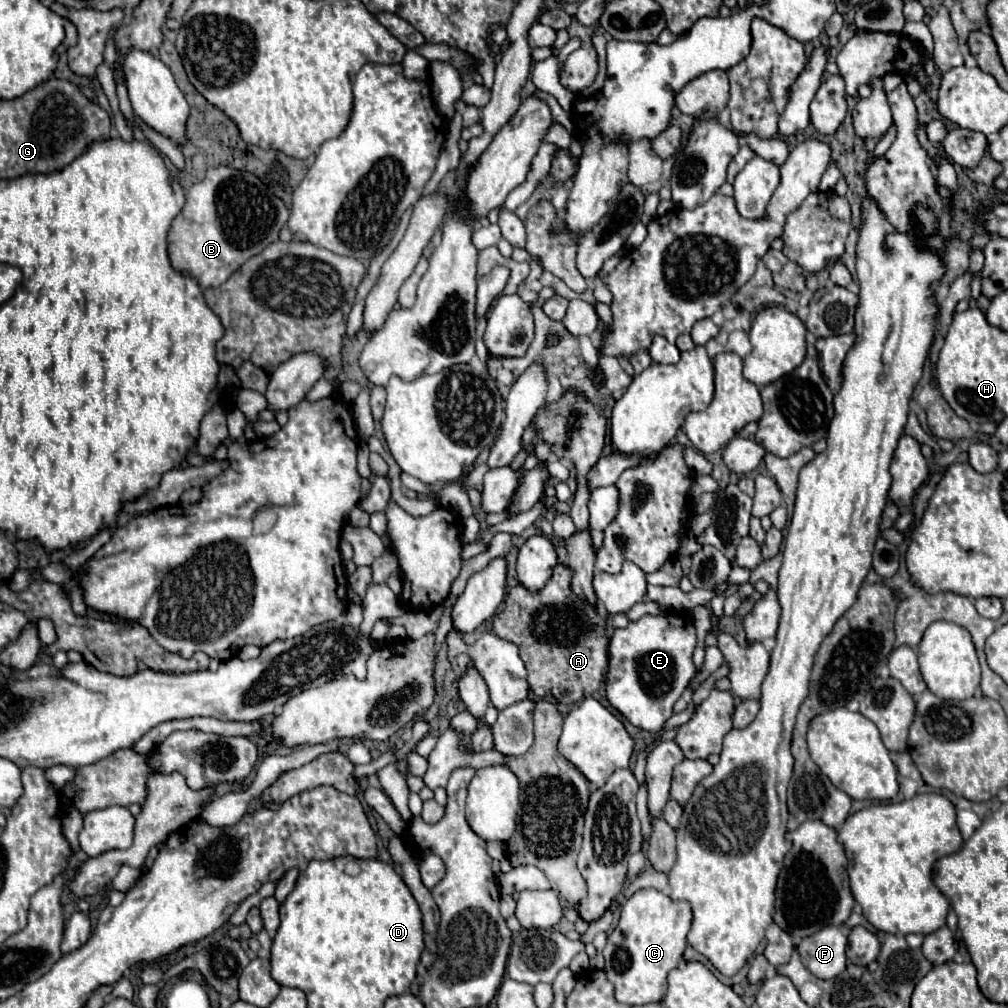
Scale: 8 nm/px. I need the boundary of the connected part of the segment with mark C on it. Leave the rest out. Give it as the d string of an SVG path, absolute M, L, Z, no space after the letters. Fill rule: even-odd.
M651 888L637 890L623 904L619 922L617 922L615 930L607 936L607 946L603 948L605 974L607 974L607 980L615 986L615 1000L617 1002L623 1002L627 1006L639 1006L639 1004L651 1004L651 1002L663 1000L663 994L667 990L667 974L683 958L691 920L693 920L693 914L691 914L691 906L687 902L673 902L663 892L651 890Z

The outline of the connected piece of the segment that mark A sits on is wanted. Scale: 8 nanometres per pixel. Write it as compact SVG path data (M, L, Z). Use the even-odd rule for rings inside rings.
M559 562L545 590L533 594L517 584L507 592L505 608L493 616L493 632L519 646L529 672L529 686L537 698L577 704L601 686L607 670L607 616L599 604L583 602L571 590L571 570Z

